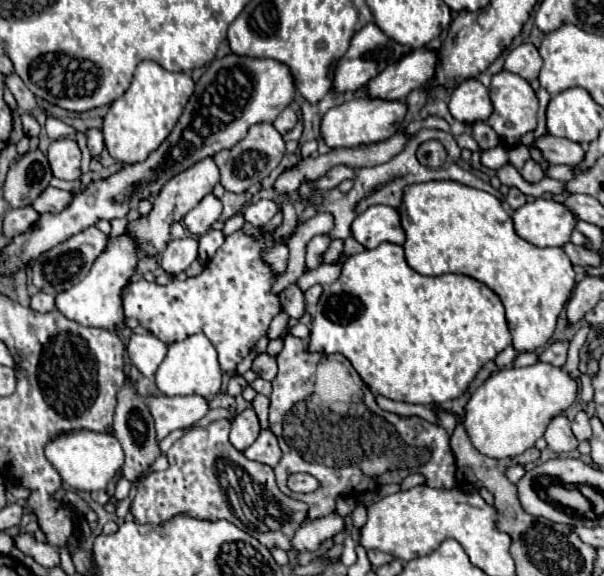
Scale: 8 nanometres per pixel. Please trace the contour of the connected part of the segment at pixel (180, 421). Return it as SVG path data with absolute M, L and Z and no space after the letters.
M145 395L143 401L155 419L157 439L165 439L173 429L195 425L209 411L207 401L199 395L187 395L187 397Z

